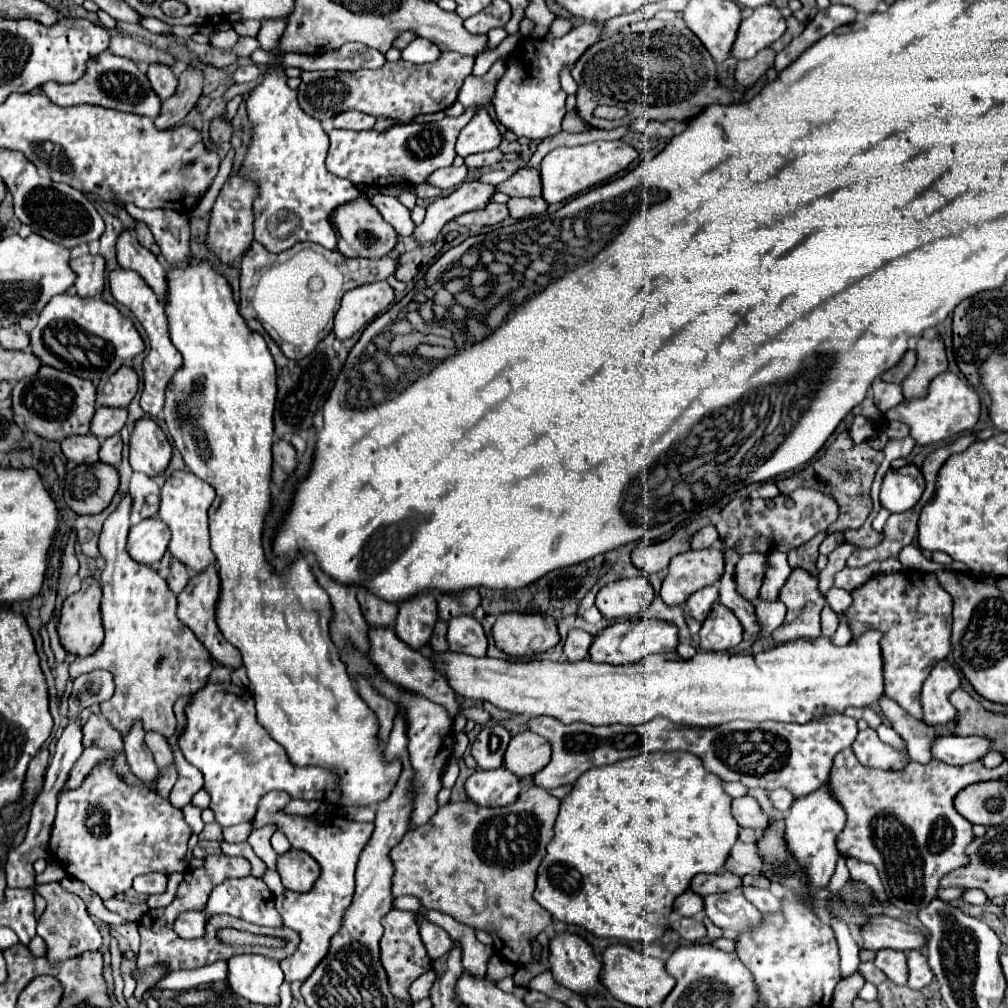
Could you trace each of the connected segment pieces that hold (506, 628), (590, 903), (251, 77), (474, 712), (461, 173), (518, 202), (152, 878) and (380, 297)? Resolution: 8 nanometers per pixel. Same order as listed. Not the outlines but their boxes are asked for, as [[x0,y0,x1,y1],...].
[[492,613,560,657],[534,753,738,945],[232,63,260,83],[460,707,494,725],[426,165,468,189],[508,197,548,219],[134,873,166,895],[334,281,394,339]]

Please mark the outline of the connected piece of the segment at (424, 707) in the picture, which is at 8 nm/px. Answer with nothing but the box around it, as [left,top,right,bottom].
[374,677,454,827]

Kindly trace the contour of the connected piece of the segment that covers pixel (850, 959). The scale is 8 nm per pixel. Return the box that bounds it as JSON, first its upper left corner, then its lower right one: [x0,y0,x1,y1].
[830,917,860,979]

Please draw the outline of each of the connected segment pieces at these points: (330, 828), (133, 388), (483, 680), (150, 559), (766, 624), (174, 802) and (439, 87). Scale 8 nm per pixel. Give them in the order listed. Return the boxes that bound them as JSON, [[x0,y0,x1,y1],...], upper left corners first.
[[252,791,374,983],[96,367,138,407],[434,631,884,727],[128,517,170,565],[754,601,786,639],[168,733,204,809],[298,53,474,123]]

